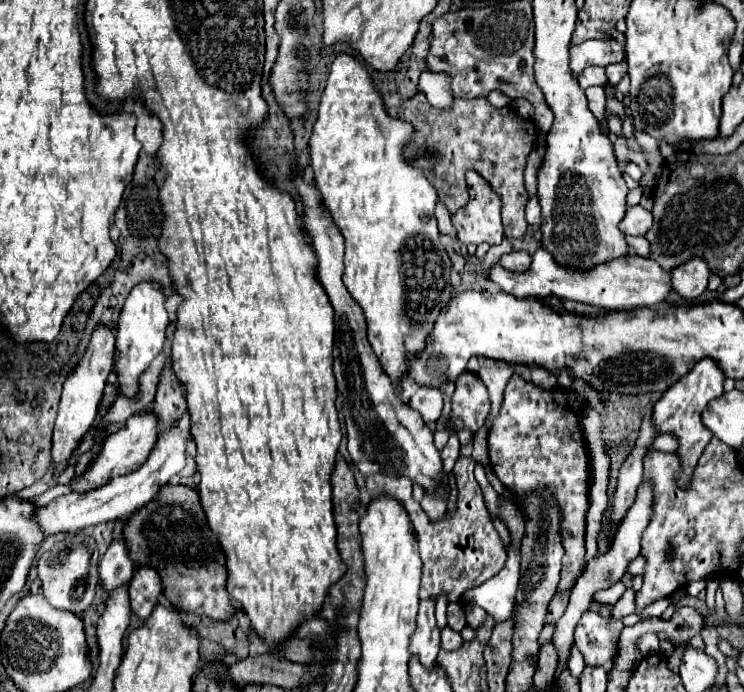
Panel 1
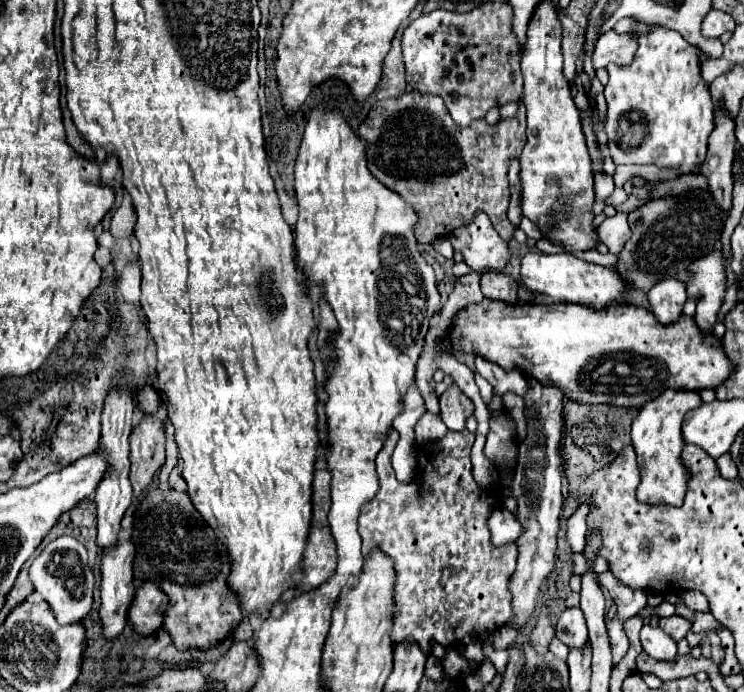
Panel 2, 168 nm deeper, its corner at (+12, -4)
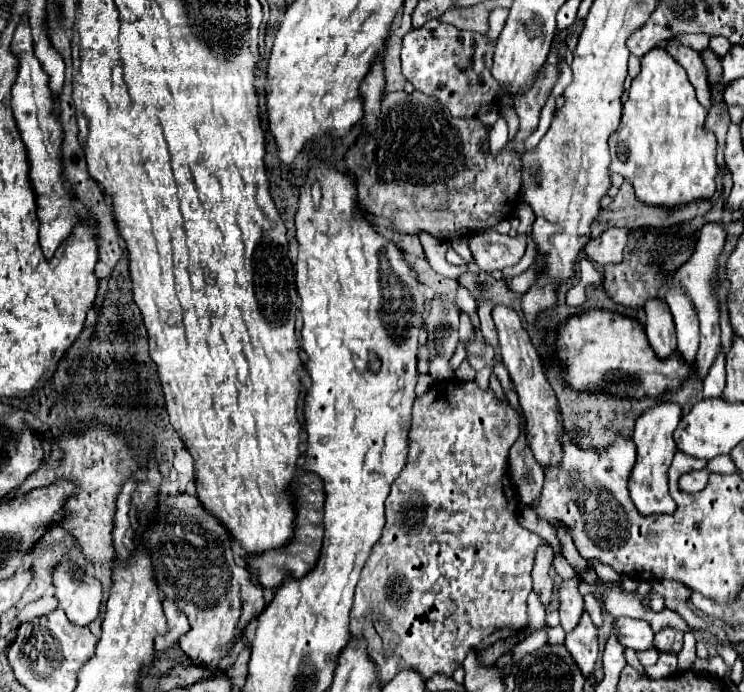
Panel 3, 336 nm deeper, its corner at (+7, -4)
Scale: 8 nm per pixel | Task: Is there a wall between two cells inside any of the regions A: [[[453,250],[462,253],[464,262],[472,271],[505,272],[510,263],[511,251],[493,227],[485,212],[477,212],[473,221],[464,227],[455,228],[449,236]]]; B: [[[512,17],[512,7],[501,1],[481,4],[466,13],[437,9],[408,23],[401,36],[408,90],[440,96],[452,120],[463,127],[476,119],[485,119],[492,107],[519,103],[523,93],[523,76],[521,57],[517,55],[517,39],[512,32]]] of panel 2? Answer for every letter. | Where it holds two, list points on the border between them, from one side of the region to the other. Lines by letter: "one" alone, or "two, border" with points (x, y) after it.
A: one
B: one

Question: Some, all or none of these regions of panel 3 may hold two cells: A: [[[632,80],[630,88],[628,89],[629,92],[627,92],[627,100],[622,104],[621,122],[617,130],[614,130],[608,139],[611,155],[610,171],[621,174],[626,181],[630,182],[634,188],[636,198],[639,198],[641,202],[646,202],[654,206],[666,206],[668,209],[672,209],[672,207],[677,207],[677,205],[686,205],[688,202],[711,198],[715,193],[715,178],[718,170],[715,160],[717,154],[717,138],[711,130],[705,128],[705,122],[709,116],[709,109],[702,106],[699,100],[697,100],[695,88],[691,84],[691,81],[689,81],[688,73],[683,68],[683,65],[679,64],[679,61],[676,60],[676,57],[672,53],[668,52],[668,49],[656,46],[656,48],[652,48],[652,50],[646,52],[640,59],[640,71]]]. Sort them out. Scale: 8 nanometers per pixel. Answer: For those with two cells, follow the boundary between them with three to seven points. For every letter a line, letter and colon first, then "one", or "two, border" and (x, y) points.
A: one

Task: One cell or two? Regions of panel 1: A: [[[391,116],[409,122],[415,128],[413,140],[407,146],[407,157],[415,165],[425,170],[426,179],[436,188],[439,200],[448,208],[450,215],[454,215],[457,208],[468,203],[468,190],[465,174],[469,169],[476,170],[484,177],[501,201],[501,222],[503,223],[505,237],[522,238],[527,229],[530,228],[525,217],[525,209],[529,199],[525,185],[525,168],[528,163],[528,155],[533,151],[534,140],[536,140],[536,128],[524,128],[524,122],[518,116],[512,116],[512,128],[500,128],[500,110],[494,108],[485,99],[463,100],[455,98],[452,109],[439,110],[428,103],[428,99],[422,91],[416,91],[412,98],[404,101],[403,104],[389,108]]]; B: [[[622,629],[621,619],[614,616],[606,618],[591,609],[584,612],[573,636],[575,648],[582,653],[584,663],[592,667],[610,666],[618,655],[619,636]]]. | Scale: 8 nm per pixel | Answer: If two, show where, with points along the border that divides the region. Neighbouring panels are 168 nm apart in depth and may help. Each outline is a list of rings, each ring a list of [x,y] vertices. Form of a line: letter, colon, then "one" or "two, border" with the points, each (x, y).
A: one
B: one

